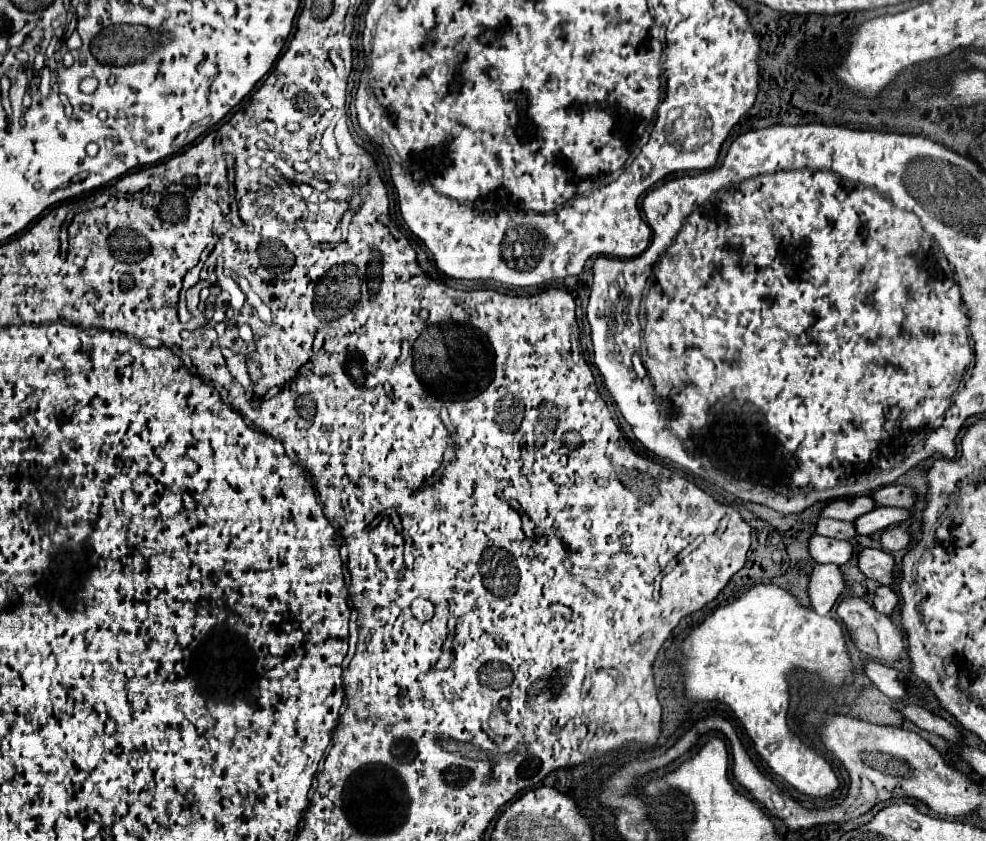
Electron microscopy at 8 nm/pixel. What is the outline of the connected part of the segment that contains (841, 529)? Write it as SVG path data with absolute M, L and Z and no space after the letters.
M819 518L815 524L815 532L821 536L837 538L837 540L851 540L855 536L853 522L841 522L841 520L831 520L831 518Z

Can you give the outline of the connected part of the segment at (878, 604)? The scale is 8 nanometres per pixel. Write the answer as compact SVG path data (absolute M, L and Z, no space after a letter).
M879 586L873 596L873 606L883 614L891 614L897 608L897 594L887 586Z

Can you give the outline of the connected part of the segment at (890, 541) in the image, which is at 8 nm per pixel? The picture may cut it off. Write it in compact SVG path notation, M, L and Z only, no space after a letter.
M899 526L895 528L887 528L881 532L881 538L879 538L879 544L885 552L893 552L893 550L901 550L905 548L907 544L911 542L909 534L905 530L901 530Z

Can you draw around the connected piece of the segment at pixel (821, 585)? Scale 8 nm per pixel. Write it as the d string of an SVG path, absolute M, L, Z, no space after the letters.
M817 564L809 576L809 600L811 606L821 614L827 616L837 598L845 592L845 584L841 572L835 564Z

